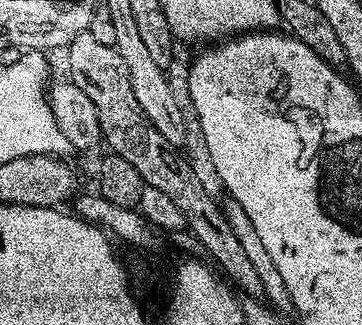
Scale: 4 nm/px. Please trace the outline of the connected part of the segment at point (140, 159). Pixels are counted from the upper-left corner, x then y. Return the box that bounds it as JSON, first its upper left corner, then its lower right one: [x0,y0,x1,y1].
[66,31,264,300]

